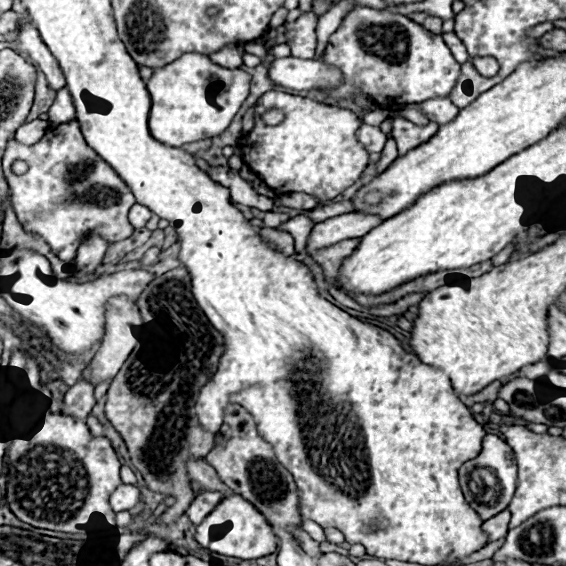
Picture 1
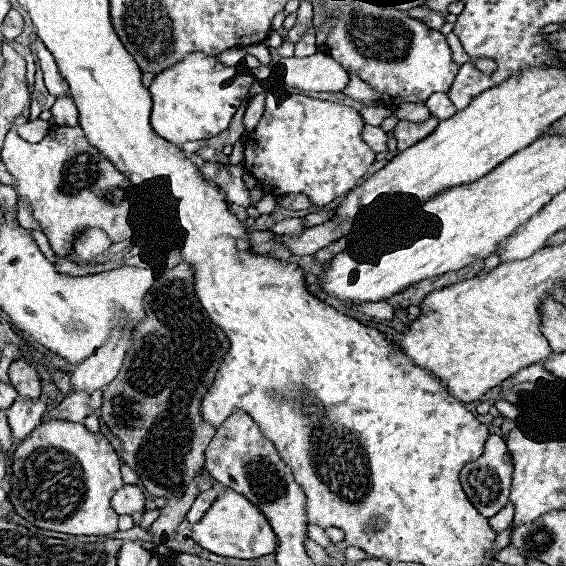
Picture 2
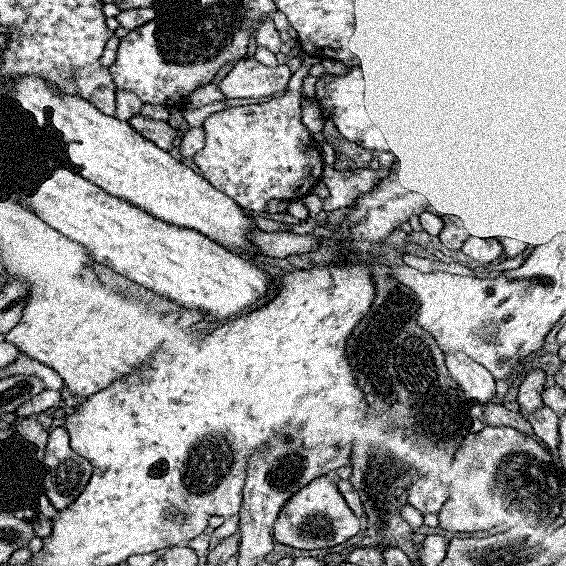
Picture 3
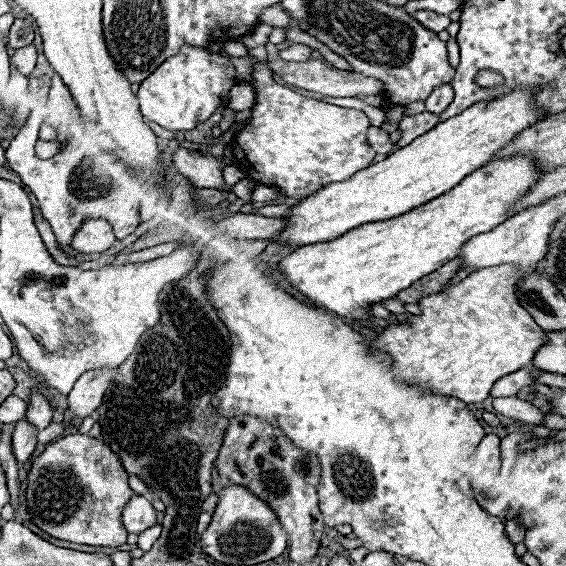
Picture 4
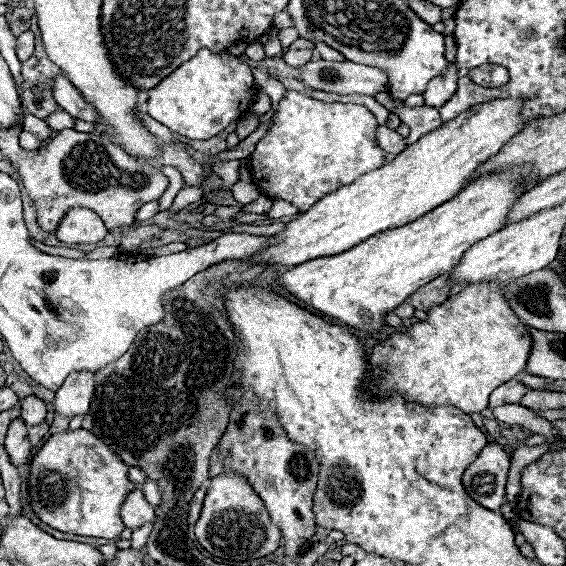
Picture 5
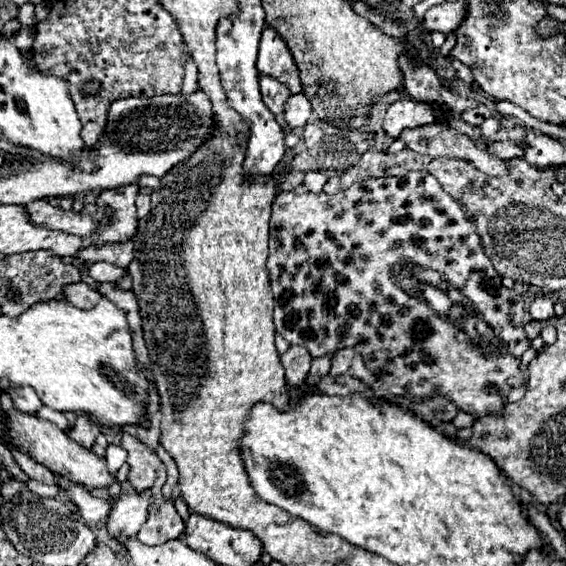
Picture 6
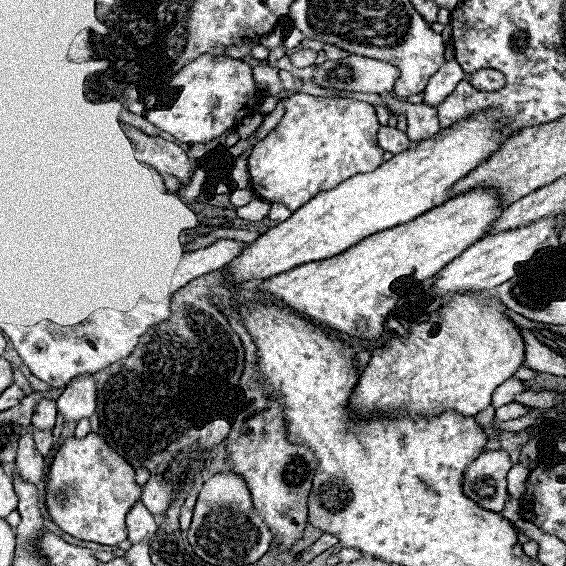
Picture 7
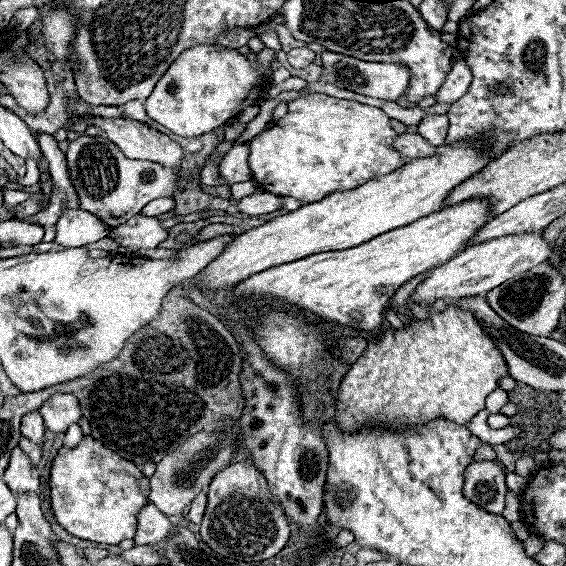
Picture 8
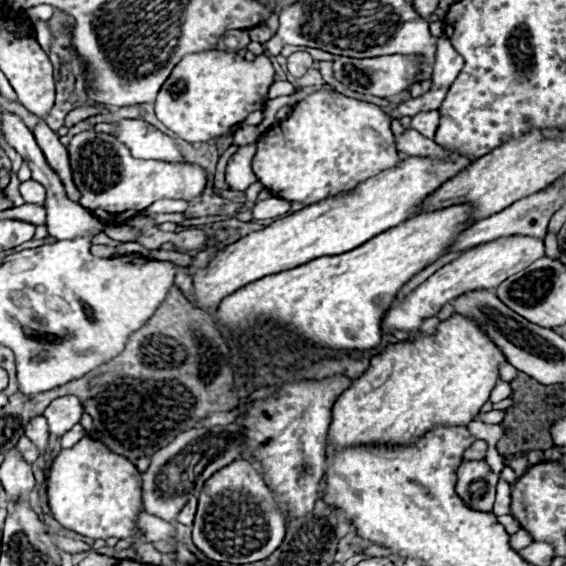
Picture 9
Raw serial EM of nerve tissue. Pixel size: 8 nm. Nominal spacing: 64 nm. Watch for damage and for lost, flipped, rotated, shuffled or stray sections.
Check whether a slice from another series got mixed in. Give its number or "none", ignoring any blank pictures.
6

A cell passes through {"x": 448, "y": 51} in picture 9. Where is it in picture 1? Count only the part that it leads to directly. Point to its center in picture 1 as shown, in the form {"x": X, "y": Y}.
{"x": 440, "y": 110}

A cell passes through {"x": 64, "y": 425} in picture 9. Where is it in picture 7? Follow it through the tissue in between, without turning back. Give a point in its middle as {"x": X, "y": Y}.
{"x": 79, "y": 402}

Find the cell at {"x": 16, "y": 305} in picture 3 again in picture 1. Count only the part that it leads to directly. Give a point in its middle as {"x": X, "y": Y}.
{"x": 564, "y": 333}

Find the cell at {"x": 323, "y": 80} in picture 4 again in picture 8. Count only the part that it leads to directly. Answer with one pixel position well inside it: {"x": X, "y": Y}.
{"x": 382, "y": 81}

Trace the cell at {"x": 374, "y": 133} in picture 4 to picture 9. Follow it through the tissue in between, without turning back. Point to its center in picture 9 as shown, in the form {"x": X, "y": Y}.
{"x": 412, "y": 143}

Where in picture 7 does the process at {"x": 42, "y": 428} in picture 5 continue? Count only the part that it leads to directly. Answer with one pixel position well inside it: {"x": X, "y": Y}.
{"x": 42, "y": 440}

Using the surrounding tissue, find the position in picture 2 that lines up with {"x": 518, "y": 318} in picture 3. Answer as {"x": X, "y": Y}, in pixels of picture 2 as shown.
{"x": 40, "y": 315}

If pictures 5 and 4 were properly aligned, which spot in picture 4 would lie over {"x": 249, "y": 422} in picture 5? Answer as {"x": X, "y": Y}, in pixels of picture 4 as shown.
{"x": 252, "y": 426}

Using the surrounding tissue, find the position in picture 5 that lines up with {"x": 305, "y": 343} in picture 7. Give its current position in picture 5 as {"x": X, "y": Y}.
{"x": 302, "y": 339}

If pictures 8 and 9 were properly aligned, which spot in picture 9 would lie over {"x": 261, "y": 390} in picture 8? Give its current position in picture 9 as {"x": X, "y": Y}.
{"x": 256, "y": 395}

